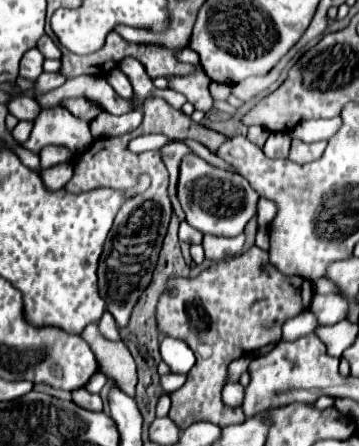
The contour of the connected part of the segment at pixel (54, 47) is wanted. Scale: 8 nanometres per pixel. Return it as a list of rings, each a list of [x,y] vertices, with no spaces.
[[[49,35],[41,37],[41,41],[37,43],[37,49],[39,49],[47,59],[61,59],[61,49],[59,49],[59,45],[57,45]]]

